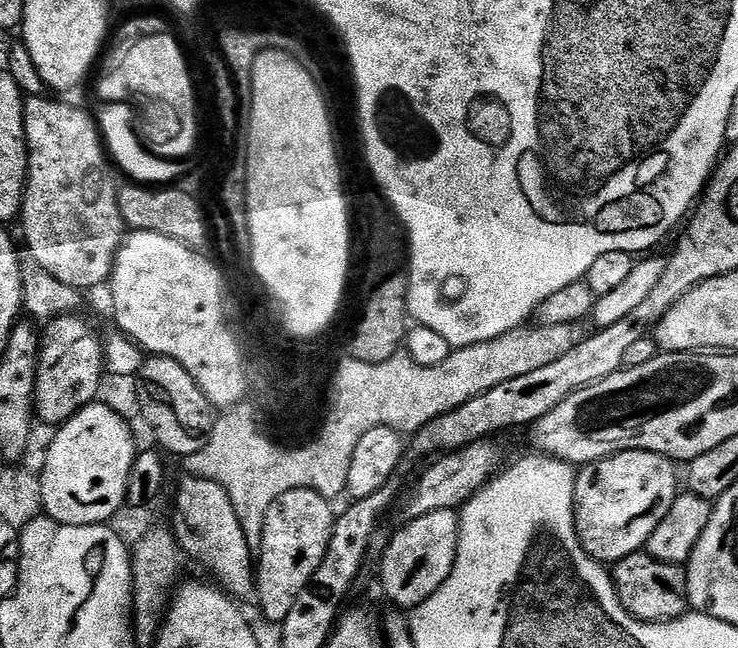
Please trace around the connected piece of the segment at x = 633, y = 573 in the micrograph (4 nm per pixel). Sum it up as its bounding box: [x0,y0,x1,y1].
[610,550,689,624]

